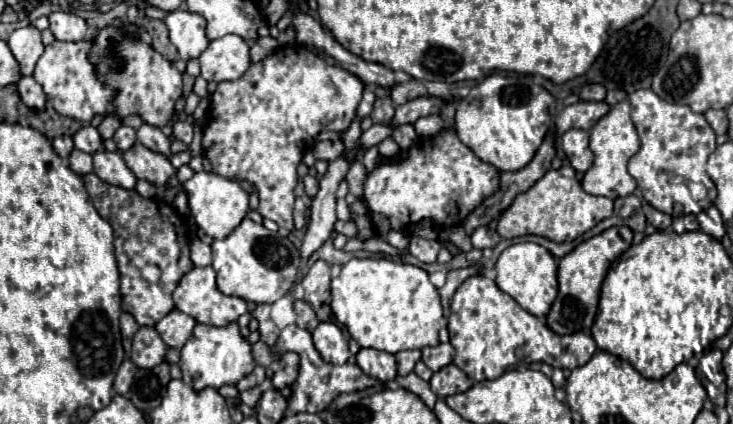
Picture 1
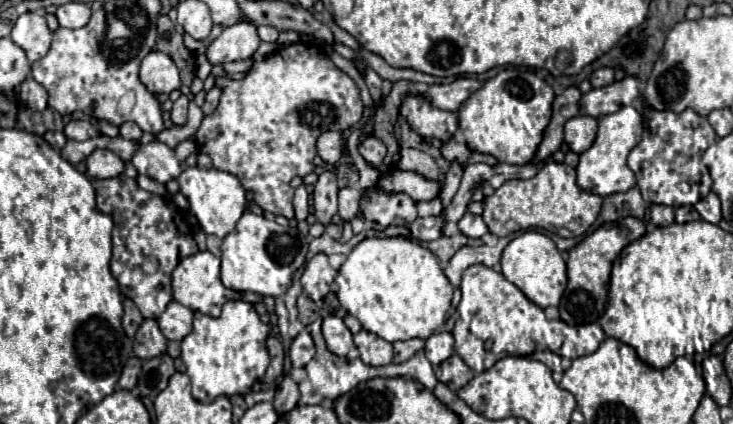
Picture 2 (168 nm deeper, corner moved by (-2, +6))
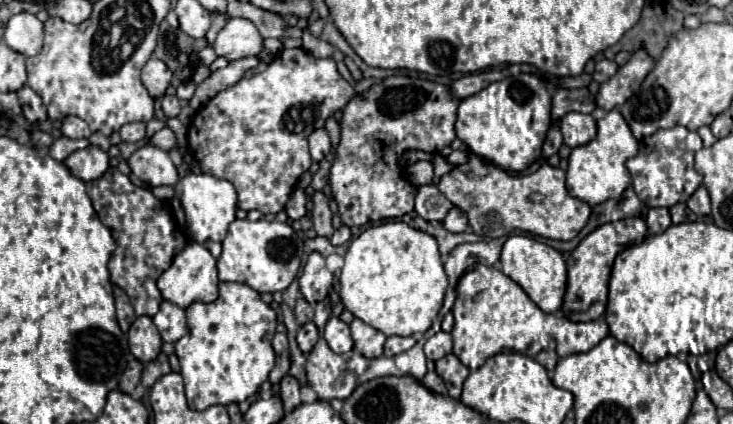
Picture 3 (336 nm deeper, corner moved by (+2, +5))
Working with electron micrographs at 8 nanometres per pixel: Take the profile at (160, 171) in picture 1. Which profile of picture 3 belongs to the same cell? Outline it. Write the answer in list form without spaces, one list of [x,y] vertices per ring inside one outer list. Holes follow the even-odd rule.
[[[145,145],[141,149],[137,149],[131,157],[129,157],[129,167],[131,173],[137,175],[141,181],[149,183],[149,185],[175,185],[179,179],[179,173],[169,157],[167,151],[153,147],[153,145]]]

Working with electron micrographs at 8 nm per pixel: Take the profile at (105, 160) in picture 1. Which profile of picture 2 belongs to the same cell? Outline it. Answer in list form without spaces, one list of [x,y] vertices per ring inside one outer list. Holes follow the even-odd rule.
[[[95,150],[93,154],[89,154],[85,164],[89,178],[115,178],[123,174],[125,166],[125,162],[111,150]]]

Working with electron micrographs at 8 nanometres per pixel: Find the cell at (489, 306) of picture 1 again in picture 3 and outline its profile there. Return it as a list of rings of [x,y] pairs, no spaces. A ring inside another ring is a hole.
[[[473,265],[471,271],[461,277],[452,314],[455,315],[455,325],[451,331],[452,353],[471,371],[501,351],[517,351],[534,357],[550,348],[562,358],[573,353],[585,353],[609,335],[609,327],[603,319],[571,323],[564,316],[543,313],[515,281],[505,277],[499,269],[487,265]]]

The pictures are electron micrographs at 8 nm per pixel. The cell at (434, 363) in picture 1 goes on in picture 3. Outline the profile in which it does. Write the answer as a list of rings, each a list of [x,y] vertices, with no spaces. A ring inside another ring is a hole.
[[[439,331],[431,339],[427,339],[427,343],[425,343],[425,355],[427,355],[427,359],[437,361],[437,359],[441,359],[441,357],[445,357],[445,355],[451,353],[451,345],[453,345],[451,335],[445,333],[445,331]]]

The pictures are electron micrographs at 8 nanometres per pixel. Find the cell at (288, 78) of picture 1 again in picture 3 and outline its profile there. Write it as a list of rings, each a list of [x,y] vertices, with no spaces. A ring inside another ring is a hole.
[[[283,49],[263,73],[241,79],[237,85],[219,91],[199,113],[195,113],[187,133],[191,155],[199,161],[203,173],[227,179],[235,185],[241,209],[279,213],[285,209],[299,175],[311,165],[307,137],[315,129],[325,127],[325,121],[341,111],[353,97],[355,89],[339,75],[333,59],[317,59],[303,49]]]

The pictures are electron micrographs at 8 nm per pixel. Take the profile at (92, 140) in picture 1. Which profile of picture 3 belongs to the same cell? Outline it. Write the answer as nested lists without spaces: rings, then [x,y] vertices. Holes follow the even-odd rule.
[[[65,117],[63,119],[63,125],[61,125],[61,133],[69,139],[89,139],[91,135],[91,129],[89,125],[79,119],[79,117]]]

